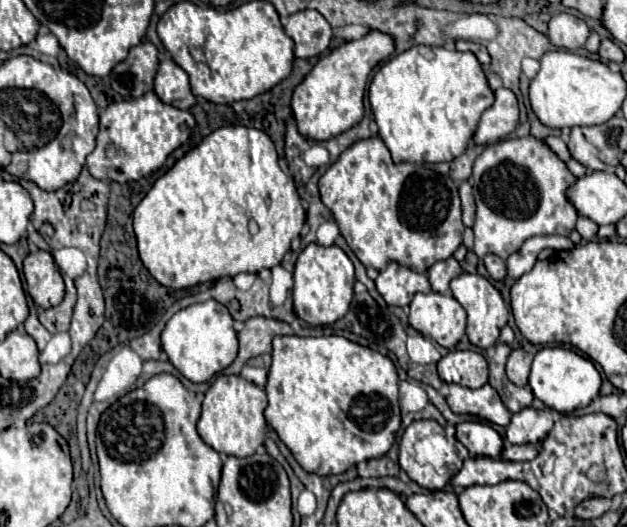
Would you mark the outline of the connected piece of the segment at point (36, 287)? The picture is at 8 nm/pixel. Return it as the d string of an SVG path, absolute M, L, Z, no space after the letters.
M34 251L24 259L24 277L28 293L36 307L50 309L64 299L64 281L52 253Z

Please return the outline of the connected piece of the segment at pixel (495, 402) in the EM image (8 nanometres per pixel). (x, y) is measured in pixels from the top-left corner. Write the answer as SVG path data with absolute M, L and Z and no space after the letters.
M452 383L448 385L446 401L454 413L476 415L480 419L486 419L502 427L506 427L512 417L512 413L506 409L498 393L488 383L478 389L468 389L468 387Z

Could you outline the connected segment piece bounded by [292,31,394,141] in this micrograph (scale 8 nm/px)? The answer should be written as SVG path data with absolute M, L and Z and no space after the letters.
M368 31L362 39L342 43L326 57L322 57L292 93L292 113L296 119L298 133L304 139L328 141L358 125L364 115L362 99L368 75L392 51L394 41L390 35L380 31Z

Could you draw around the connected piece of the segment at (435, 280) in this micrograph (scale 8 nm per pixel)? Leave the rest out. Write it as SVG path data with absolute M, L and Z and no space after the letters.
M454 257L450 259L444 259L444 261L438 261L434 263L430 269L428 269L428 281L430 281L430 287L432 291L436 293L446 293L450 287L448 283L458 277L462 273L458 261Z

